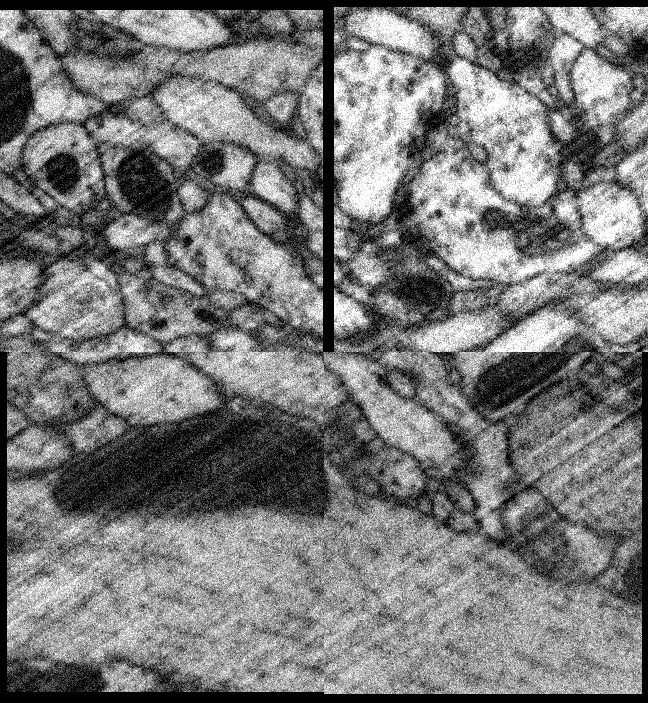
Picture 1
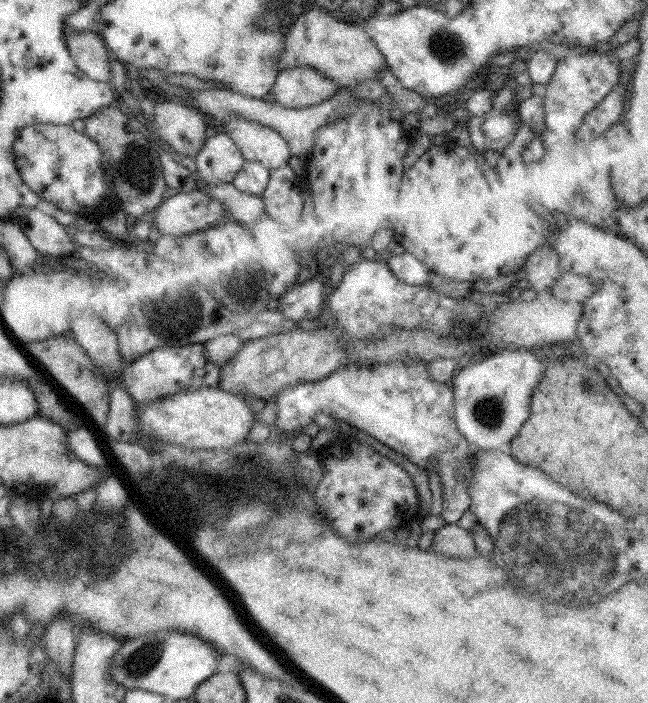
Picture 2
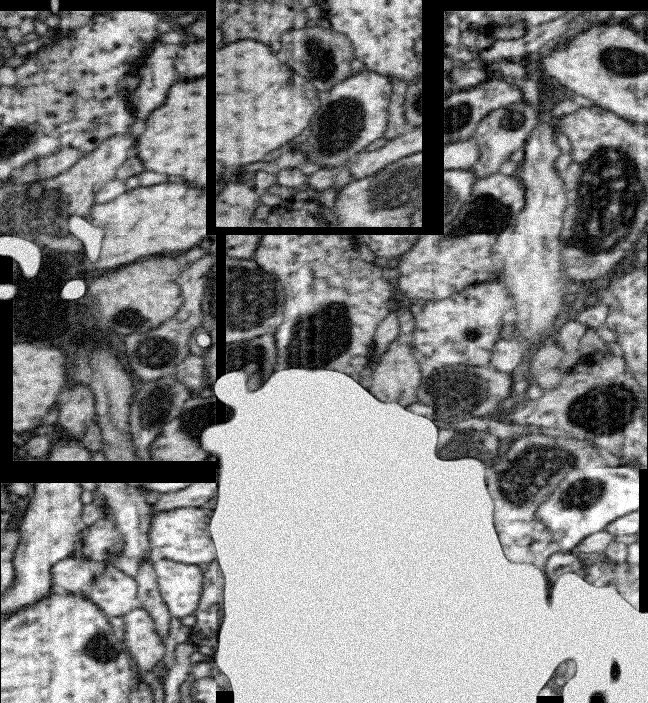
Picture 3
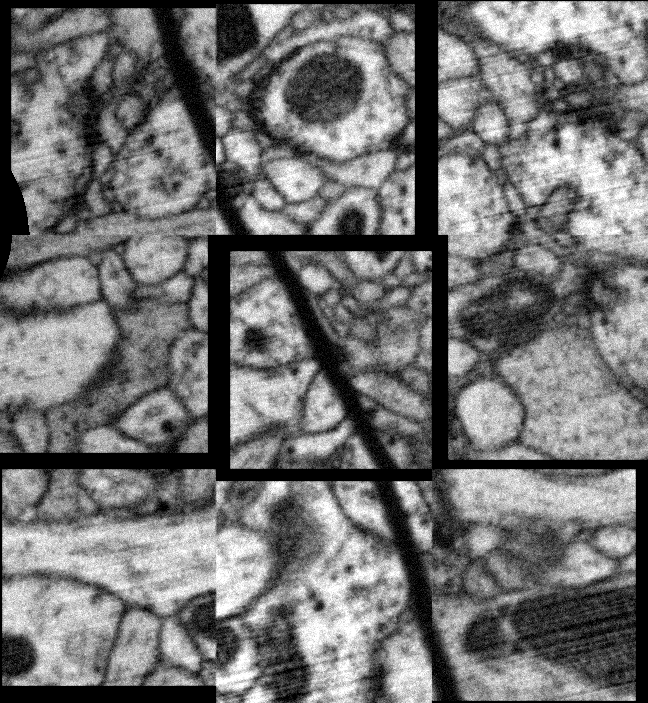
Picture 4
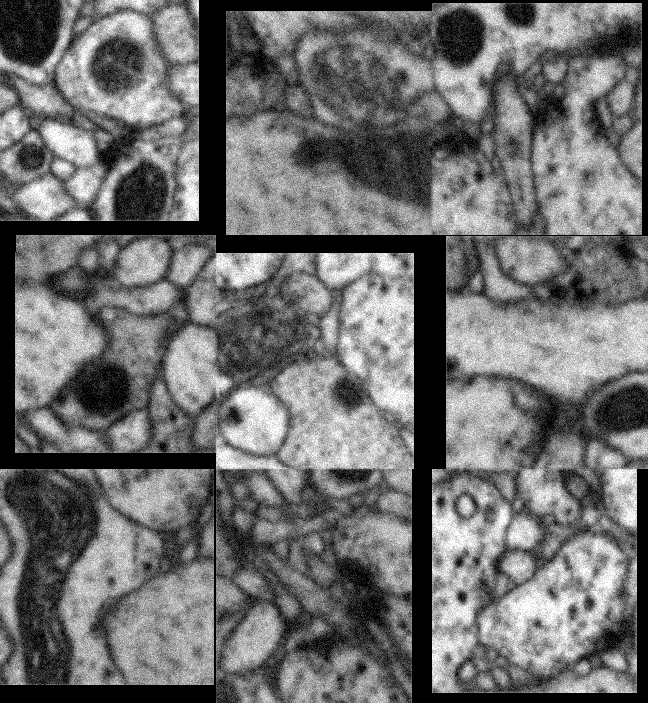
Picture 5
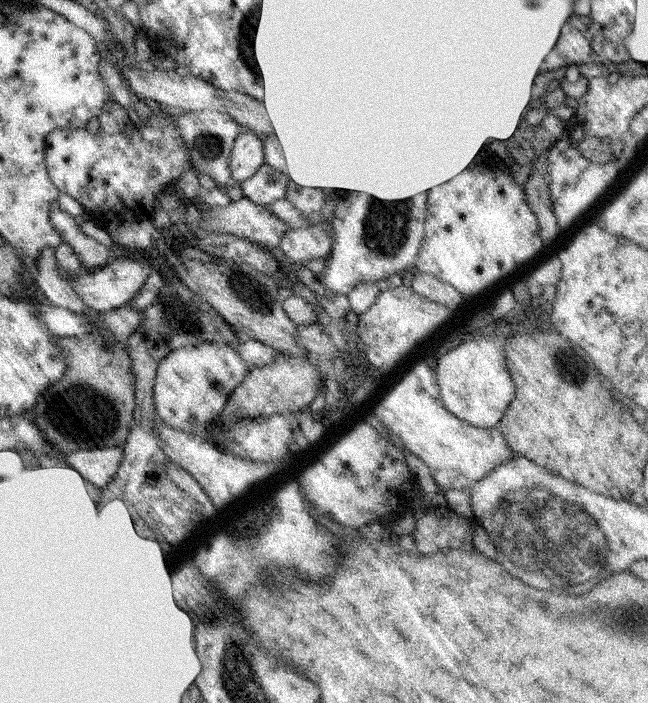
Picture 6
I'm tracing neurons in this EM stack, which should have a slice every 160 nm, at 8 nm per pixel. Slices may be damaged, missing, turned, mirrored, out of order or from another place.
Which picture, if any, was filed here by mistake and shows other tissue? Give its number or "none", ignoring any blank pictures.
3

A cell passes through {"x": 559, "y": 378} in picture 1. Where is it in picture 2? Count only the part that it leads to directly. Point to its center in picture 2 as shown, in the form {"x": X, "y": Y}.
{"x": 492, "y": 397}

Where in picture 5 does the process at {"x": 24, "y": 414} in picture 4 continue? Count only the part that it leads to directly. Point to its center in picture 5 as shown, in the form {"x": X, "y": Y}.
{"x": 497, "y": 286}

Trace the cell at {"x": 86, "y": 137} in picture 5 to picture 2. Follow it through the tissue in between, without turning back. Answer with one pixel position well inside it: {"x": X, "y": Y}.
{"x": 258, "y": 143}

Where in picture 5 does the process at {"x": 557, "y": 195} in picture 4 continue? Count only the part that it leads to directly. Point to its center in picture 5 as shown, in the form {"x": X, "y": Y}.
{"x": 301, "y": 258}

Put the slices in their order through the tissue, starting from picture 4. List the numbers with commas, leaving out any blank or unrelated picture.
4, 5, 6, 2, 1

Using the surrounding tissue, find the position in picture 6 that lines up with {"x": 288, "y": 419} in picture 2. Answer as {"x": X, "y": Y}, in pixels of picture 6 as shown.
{"x": 310, "y": 433}

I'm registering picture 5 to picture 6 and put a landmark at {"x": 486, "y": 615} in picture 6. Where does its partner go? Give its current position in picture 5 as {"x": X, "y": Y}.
{"x": 284, "y": 162}

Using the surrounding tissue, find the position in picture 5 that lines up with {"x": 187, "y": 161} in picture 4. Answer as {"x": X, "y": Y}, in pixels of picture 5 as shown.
{"x": 573, "y": 622}

